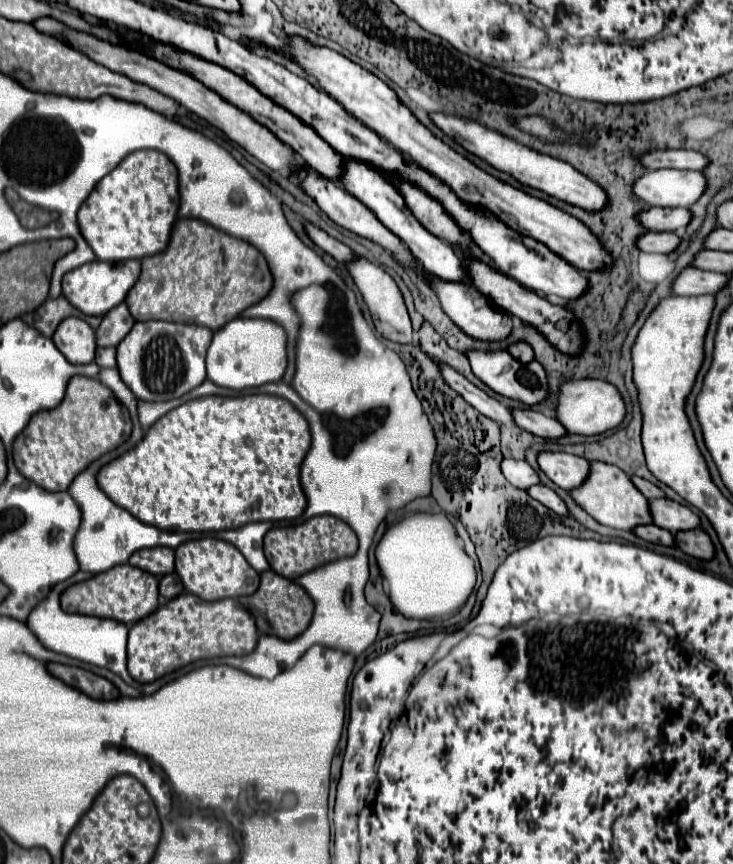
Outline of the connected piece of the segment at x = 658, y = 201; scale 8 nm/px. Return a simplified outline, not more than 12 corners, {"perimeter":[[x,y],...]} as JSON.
{"perimeter":[[656,169],[634,181],[646,205],[690,207],[702,171]]}

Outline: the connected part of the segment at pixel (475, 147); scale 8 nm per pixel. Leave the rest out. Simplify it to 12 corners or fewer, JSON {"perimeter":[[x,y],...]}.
{"perimeter":[[444,111],[430,119],[522,185],[586,211],[606,193],[572,165]]}

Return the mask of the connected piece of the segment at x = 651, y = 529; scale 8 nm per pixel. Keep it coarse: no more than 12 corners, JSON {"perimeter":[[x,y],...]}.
{"perimeter":[[656,525],[632,529],[640,539],[674,545],[674,533]]}

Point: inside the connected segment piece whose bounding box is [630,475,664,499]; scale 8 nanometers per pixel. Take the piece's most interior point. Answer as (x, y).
(649, 490)

